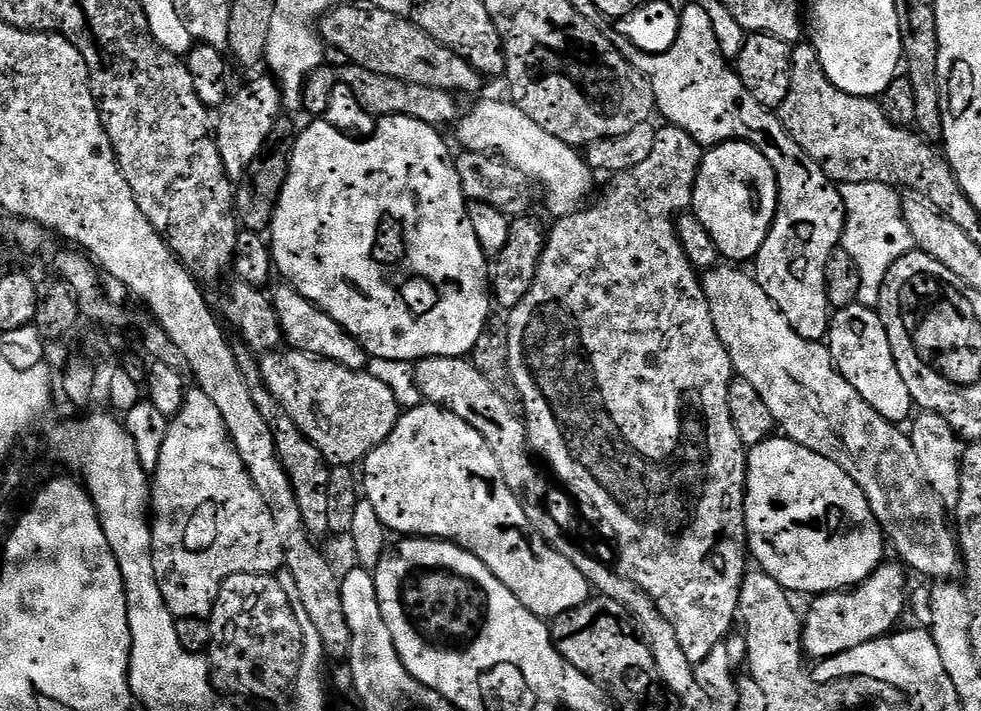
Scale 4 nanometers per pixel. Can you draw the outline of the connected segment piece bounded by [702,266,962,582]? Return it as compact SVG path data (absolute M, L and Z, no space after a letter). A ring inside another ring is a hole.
M717 266L705 271L702 276L704 293L710 302L710 314L714 318L714 330L718 330L718 338L722 338L722 346L726 346L730 354L733 373L758 390L762 402L766 402L776 420L777 429L787 439L806 446L806 450L814 450L814 454L822 454L822 458L830 458L830 462L842 466L842 470L858 482L885 537L891 547L892 544L896 547L897 554L901 556L899 559L909 569L912 567L914 571L929 576L932 582L948 582L959 577L962 572L960 543L950 523L949 509L944 507L938 494L934 494L934 486L926 482L911 435L903 427L882 418L882 414L878 414L878 410L874 410L874 406L870 406L870 402L866 402L866 398L862 398L862 394L858 394L858 390L854 390L854 386L840 376L827 343L813 342L797 334L794 326L786 322L786 314L782 314L782 310L774 306L770 294L762 290L755 275L740 268L743 267Z

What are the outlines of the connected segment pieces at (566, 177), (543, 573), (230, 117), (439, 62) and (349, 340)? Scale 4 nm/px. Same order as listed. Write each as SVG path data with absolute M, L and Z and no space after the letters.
M480 100L461 115L454 128L460 139L459 147L469 152L495 154L510 166L522 170L533 185L540 187L541 184L544 200L553 217L568 216L577 211L589 199L588 191L594 179L587 159L571 144L554 138L554 134L546 134L546 130L542 130L534 118L526 118L516 104L504 100Z
M420 403L416 408L409 408L394 426L390 438L382 442L370 455L362 461L362 496L368 500L378 518L389 533L400 538L427 538L429 540L449 540L460 548L466 549L474 558L478 558L530 610L541 618L555 618L582 606L590 599L590 585L582 578L573 564L558 550L554 550L530 526L530 518L526 518L526 510L514 498L510 486L506 486L506 478L502 478L502 470L498 470L498 462L490 446L462 418L447 412L437 404Z
M263 74L257 80L244 84L240 89L233 91L219 109L218 119L214 124L218 154L222 154L222 166L230 178L239 178L254 162L254 158L262 150L274 122L282 115L282 97L280 85L271 75Z
M345 2L340 8L333 8L322 17L318 24L318 31L327 47L343 50L349 62L357 64L360 68L370 70L374 74L382 74L390 78L402 78L402 82L418 82L418 86L434 86L435 89L446 90L453 94L460 92L476 92L483 84L485 77L481 76L470 62L466 62L454 50L442 46L426 30L413 24L411 19L395 16L381 8L352 4Z
M281 283L279 287L276 293L271 293L270 299L289 349L319 356L321 360L333 360L355 372L367 369L370 359L368 351L346 330L342 330L342 326L338 326L338 322L334 322L330 314L315 308L309 300L298 294L298 290L294 290L288 284Z

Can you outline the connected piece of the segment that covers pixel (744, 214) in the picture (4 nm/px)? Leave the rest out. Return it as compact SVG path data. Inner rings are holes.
M728 140L705 151L690 210L706 226L725 261L752 262L772 229L779 193L774 170L762 153L744 140Z

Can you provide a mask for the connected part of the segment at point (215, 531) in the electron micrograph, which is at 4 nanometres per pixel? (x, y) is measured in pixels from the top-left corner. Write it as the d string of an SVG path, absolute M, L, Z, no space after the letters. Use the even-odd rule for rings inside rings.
M198 387L185 391L184 404L169 419L161 457L150 480L150 523L154 574L158 578L158 590L162 590L162 598L173 617L199 620L211 617L218 590L222 590L226 578L243 572L270 576L284 568L274 518L270 518L262 494L258 494L254 482L250 482L250 474L246 474L246 466L242 466L242 458L238 458L238 450L234 450L218 406Z

